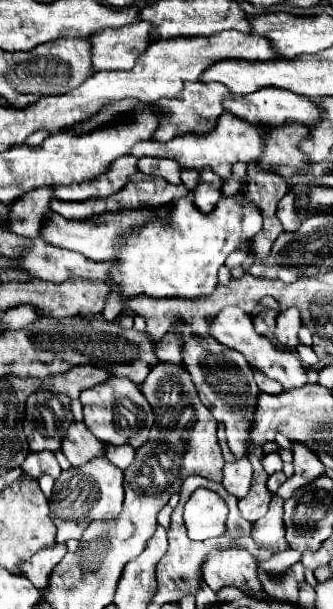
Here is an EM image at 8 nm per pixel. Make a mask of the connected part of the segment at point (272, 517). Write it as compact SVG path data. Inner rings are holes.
M274 496L268 514L254 524L254 534L258 542L282 542L284 540L284 520L282 520L282 500Z

